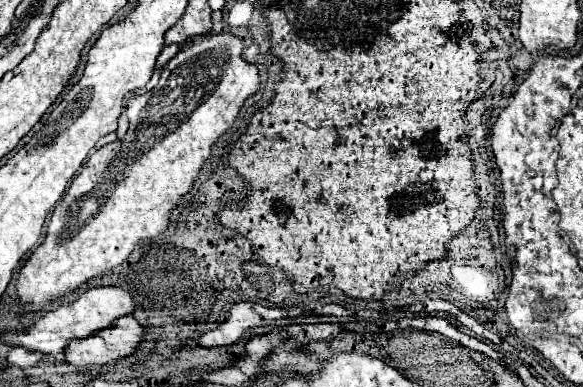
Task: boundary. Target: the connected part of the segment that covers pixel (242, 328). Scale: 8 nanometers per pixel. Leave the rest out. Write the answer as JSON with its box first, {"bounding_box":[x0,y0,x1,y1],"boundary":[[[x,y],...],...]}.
{"bounding_box":[198,301,276,347],"boundary":[[[240,301],[234,303],[226,321],[218,323],[216,329],[204,331],[198,337],[198,345],[212,347],[212,345],[232,345],[248,335],[248,327],[258,325],[276,325],[276,317],[272,317],[274,307],[264,307],[260,303]]]}

